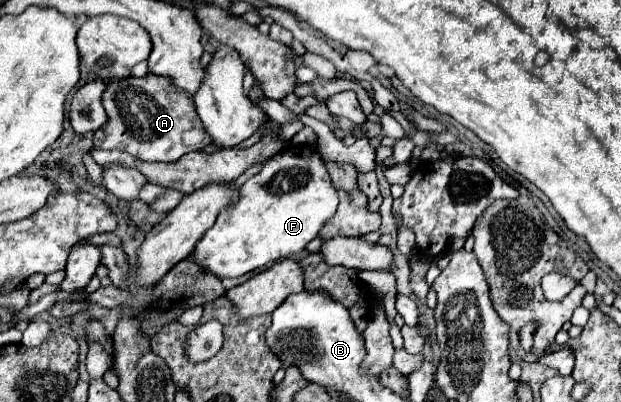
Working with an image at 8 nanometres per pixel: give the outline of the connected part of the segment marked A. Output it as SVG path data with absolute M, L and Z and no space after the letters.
M148 73L146 77L128 77L128 83L112 81L102 95L102 103L108 121L94 133L94 147L124 149L142 161L171 163L212 143L212 137L206 137L192 97L168 77Z

